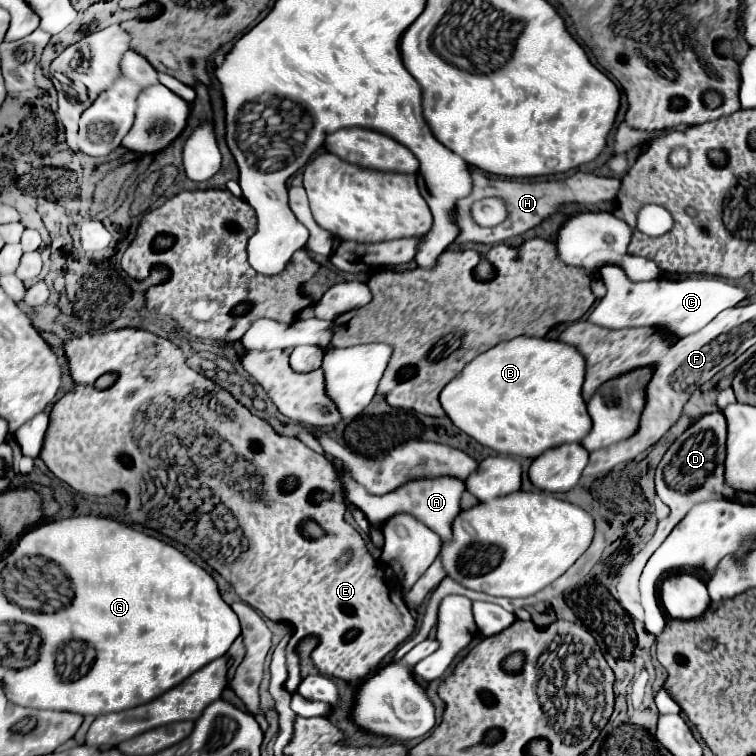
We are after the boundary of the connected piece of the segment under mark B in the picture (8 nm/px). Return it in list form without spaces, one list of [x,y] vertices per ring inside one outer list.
[[[515,337],[473,359],[441,391],[441,405],[449,419],[481,445],[503,455],[535,459],[545,449],[581,441],[591,431],[581,395],[583,381],[585,359],[573,345]]]

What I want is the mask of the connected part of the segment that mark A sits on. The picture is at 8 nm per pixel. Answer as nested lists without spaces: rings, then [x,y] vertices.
[[[345,469],[341,471],[343,475],[343,483],[345,483],[345,489],[347,489],[347,497],[353,505],[357,505],[371,523],[385,523],[385,519],[389,519],[393,513],[397,511],[407,511],[411,513],[413,517],[417,517],[421,523],[425,523],[429,529],[433,529],[441,541],[451,541],[453,539],[453,519],[461,513],[461,495],[465,491],[465,485],[461,481],[453,481],[453,479],[447,479],[447,477],[441,477],[441,481],[411,481],[409,485],[397,489],[397,493],[387,493],[383,497],[377,497],[377,495],[369,495],[365,493],[363,485],[355,479],[351,479]]]

